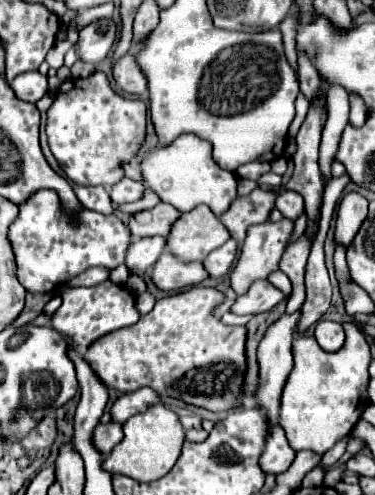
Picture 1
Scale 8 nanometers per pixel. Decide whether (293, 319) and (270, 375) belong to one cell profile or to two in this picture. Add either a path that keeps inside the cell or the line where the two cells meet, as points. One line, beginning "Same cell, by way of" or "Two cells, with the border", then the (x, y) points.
Same cell, by way of (269, 353)

